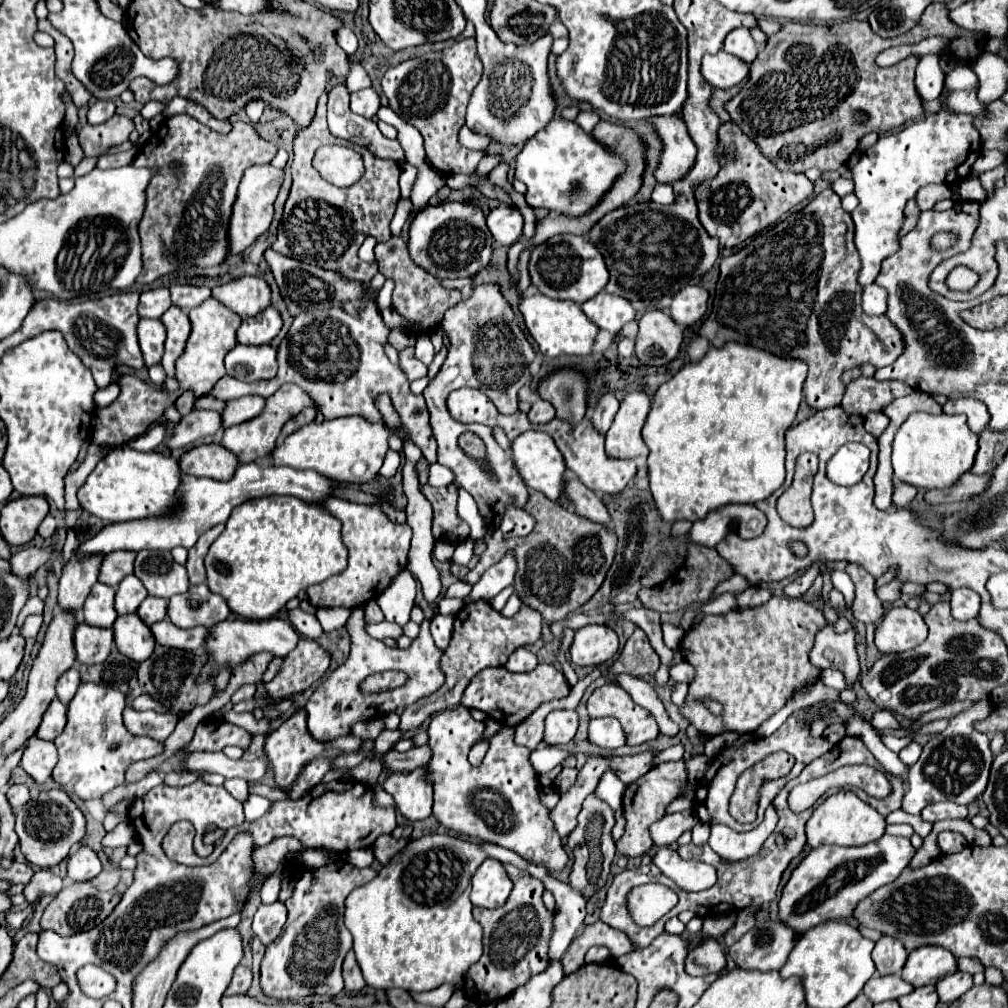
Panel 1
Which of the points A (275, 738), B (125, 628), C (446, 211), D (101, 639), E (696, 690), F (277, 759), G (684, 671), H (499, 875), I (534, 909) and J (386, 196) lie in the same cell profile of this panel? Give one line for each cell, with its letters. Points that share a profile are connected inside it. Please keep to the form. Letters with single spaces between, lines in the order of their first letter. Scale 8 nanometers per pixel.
A F
B
C
D
E
G
H
I
J

